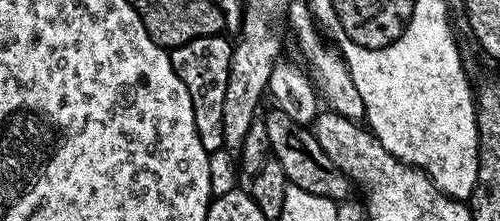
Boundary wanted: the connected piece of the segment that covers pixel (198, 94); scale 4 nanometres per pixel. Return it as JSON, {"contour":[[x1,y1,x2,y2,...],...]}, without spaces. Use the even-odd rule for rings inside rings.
{"contour":[[226,35,193,38,188,44,170,49,171,65,185,82,189,98,193,102,193,122,201,146,208,152,220,151,223,148,223,131,221,130,221,106,225,106,225,86,229,86,229,66,231,65,232,41]]}

